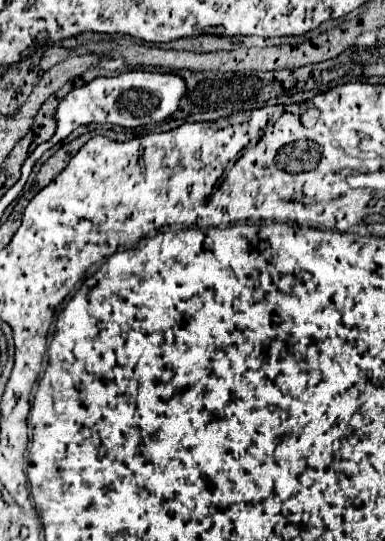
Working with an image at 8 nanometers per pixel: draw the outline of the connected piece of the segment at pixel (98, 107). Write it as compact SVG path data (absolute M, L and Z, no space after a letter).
M131 70L113 78L95 78L89 84L71 90L65 96L65 100L61 100L53 118L57 124L55 136L49 142L41 144L35 152L39 154L45 152L53 144L67 138L77 126L85 126L85 124L113 124L121 128L137 128L137 126L165 120L177 110L183 94L185 94L183 78L169 72L161 74L161 72Z

